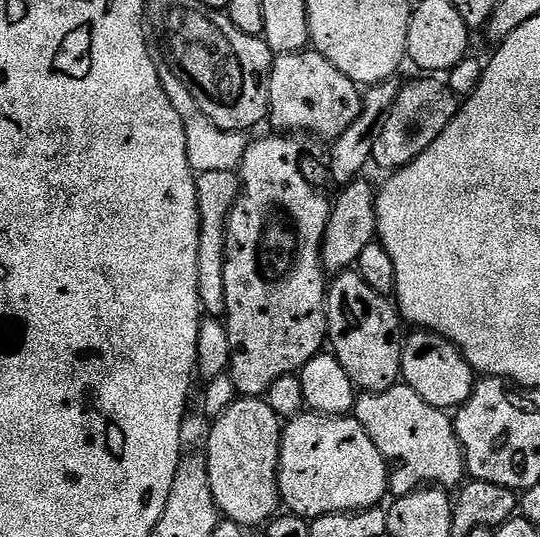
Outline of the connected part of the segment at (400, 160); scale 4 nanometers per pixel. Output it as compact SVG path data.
M420 78L424 79L416 79L413 83L408 84L405 82L401 86L398 97L394 101L394 105L382 125L382 129L376 133L374 149L372 150L372 163L375 166L380 166L384 173L400 171L406 165L410 165L410 161L414 161L422 153L426 153L426 149L430 149L432 142L439 137L442 129L446 129L446 125L450 125L450 121L457 113L458 96L448 88L447 82L443 78Z

